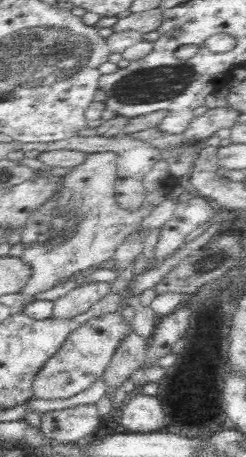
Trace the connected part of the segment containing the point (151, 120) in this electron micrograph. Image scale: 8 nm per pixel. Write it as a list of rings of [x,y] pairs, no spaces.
[[[154,111],[154,113],[148,113],[146,116],[140,116],[134,119],[115,116],[109,121],[100,121],[96,124],[97,135],[113,137],[119,133],[126,135],[127,133],[154,128],[157,127],[167,115],[169,115],[168,111]]]

